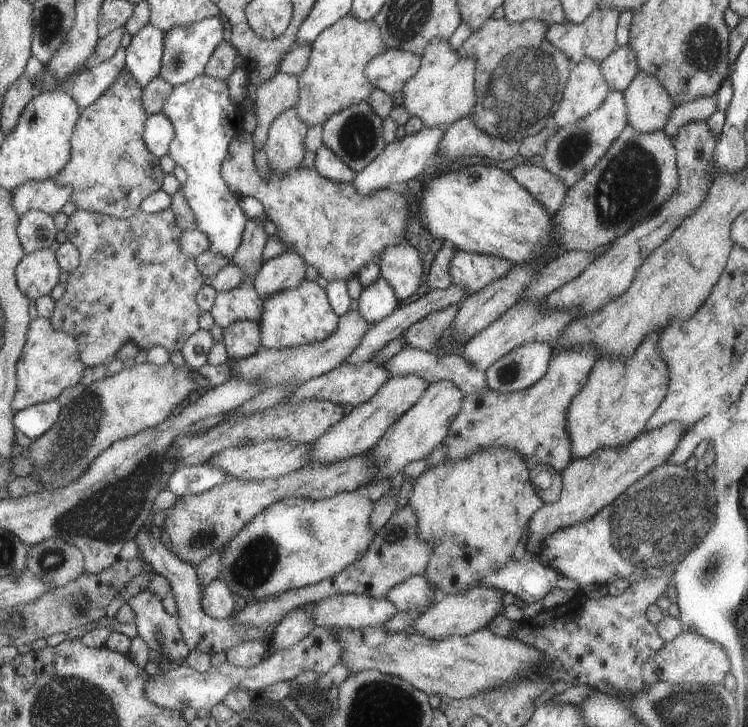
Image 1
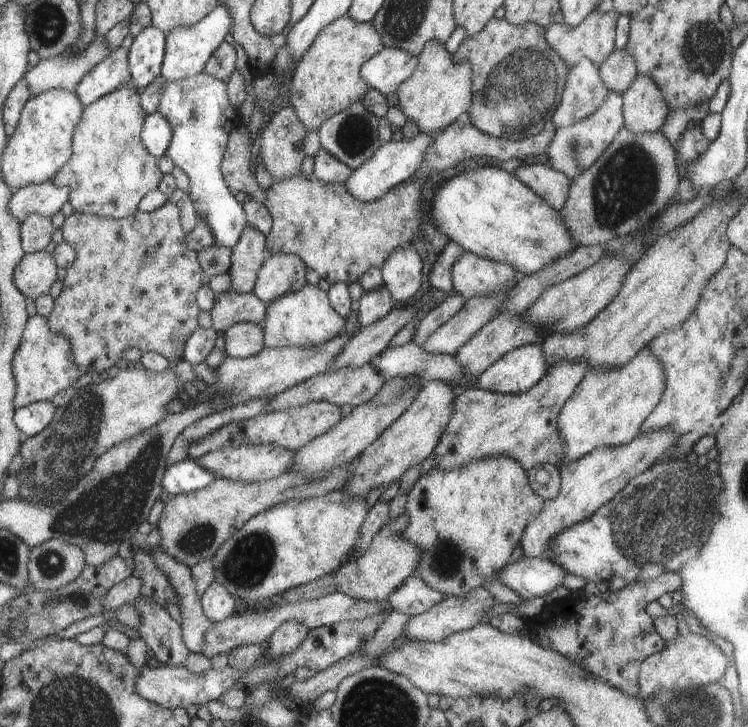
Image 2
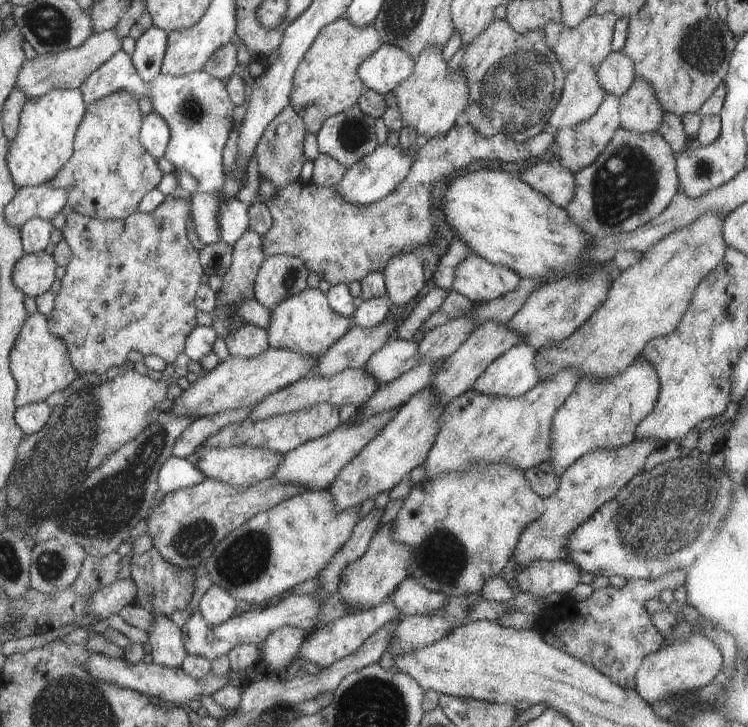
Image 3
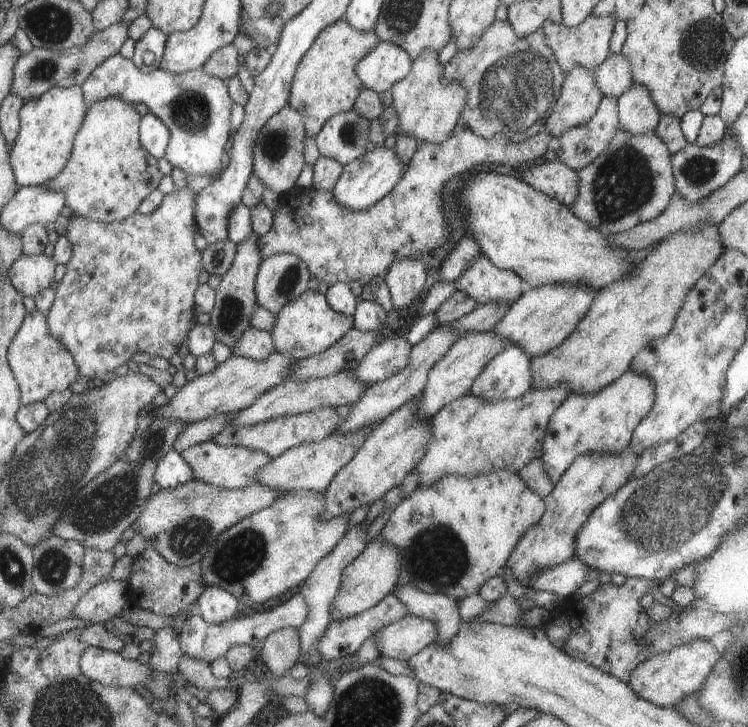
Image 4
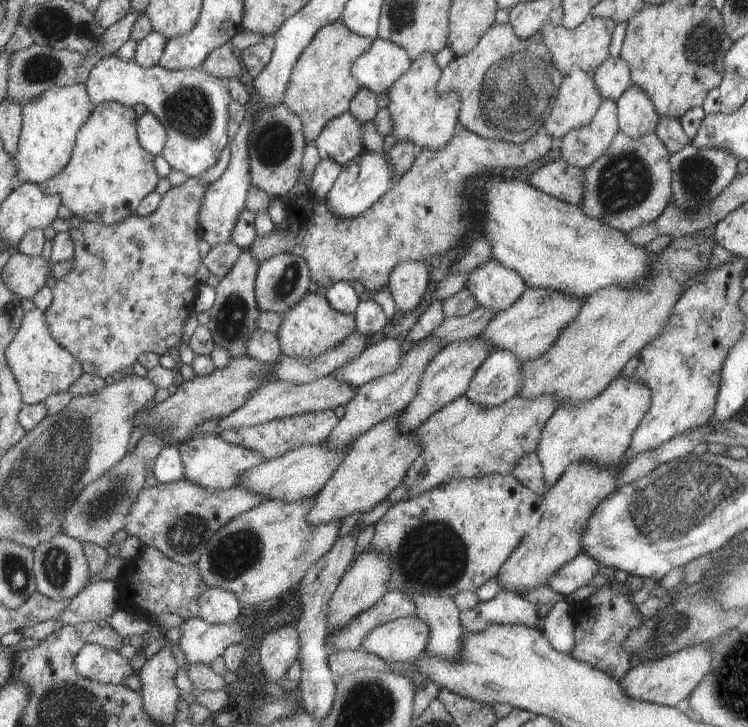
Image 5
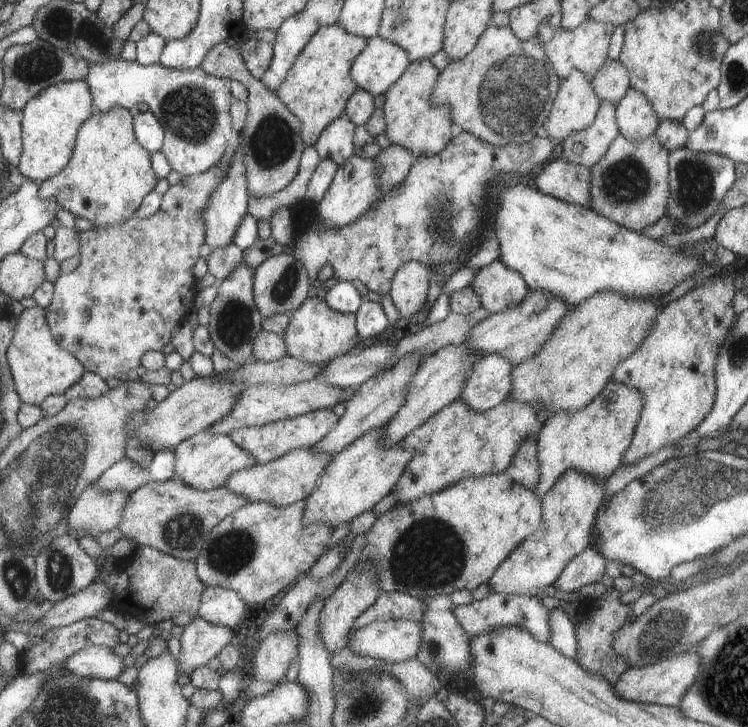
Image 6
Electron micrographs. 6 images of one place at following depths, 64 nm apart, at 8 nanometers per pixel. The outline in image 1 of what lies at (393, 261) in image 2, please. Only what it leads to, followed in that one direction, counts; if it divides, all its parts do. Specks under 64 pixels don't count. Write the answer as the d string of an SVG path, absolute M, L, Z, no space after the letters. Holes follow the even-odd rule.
M405 242L383 248L378 266L380 276L391 285L398 300L411 296L421 284L421 258L415 248L405 246Z

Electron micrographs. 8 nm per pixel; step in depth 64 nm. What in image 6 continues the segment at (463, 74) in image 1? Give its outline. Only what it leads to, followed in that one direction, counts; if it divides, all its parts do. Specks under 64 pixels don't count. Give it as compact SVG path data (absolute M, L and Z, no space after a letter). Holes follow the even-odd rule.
M429 59L410 61L410 66L384 92L382 111L385 130L383 134L393 145L409 149L416 156L431 155L441 151L450 142L456 131L450 116L450 106L431 104L434 84L438 76L439 71L429 63Z

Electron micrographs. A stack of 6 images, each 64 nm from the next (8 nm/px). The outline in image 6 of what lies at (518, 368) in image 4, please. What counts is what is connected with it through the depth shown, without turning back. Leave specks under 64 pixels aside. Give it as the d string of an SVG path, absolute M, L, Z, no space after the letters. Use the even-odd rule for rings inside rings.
M500 354L481 355L458 399L475 412L483 412L507 400L512 388L512 368L513 364Z

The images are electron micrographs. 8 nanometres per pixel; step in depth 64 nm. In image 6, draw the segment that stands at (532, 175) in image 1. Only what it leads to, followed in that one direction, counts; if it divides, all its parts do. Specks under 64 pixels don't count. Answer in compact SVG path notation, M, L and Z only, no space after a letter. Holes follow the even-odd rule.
M558 158L533 178L537 189L556 199L590 208L590 169Z

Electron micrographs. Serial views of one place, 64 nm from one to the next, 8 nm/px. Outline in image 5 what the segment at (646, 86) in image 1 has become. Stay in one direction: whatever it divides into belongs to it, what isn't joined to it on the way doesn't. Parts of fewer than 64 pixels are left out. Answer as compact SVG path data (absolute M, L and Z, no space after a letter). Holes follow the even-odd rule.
M632 85L618 97L617 104L619 131L625 136L639 138L655 132L659 117L643 89Z

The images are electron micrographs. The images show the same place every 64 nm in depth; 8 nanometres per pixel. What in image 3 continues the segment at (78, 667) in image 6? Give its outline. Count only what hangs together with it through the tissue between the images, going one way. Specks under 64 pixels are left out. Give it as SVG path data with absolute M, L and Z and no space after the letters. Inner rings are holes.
M91 653L87 657L86 664L83 668L87 668L87 672L91 672L91 676L99 681L105 681L109 684L125 688L134 688L137 692L143 693L145 696L153 696L166 702L166 704L179 704L187 706L192 699L198 700L200 697L210 697L221 690L221 687L227 685L227 676L217 675L213 671L205 673L205 676L194 679L190 677L183 669L179 667L168 667L156 665L155 663L143 663L139 661L135 664L126 663L123 658L115 658L107 656L104 653Z

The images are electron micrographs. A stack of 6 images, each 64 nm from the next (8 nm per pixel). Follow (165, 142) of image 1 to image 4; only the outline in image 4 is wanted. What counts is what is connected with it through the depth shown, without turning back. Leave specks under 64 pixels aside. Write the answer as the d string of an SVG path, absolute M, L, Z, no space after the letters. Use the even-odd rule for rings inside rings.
M148 113L140 117L138 140L141 147L155 159L162 159L169 132L159 118Z

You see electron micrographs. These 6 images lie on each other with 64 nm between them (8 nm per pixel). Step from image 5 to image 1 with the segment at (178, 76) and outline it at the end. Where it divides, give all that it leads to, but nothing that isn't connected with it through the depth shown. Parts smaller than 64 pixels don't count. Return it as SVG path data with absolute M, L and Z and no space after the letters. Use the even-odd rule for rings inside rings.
M119 46L107 60L89 65L75 77L70 97L81 110L94 103L118 78L118 72L125 68L125 58L126 48ZM203 74L187 83L172 86L161 112L174 128L168 155L185 171L186 179L181 185L172 172L164 174L160 189L170 195L177 190L181 191L194 214L195 229L208 238L207 250L231 262L242 242L241 232L247 218L238 196L231 192L221 175L222 163L229 155L231 140L237 134L237 112L231 102L226 81Z

